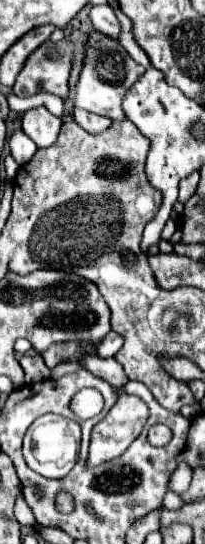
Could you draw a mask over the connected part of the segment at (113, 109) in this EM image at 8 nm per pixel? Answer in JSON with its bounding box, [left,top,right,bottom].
[75,30,145,120]

